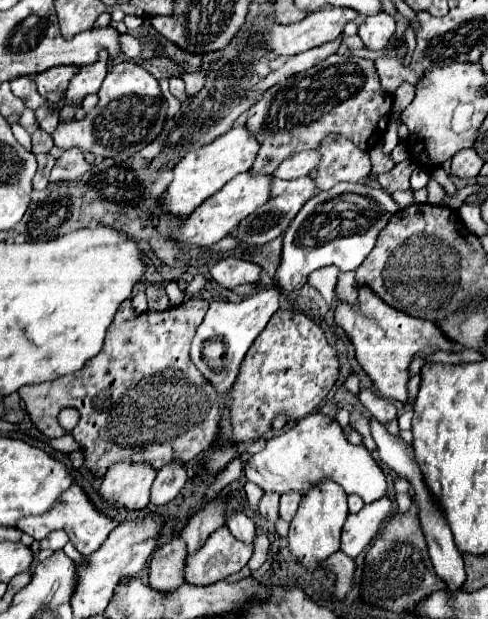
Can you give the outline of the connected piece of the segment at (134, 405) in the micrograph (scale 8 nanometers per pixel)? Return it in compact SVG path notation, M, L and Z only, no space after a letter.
M126 299L106 333L102 351L80 371L48 383L20 387L18 395L26 405L30 421L40 433L48 437L62 437L66 431L58 425L56 415L62 407L76 407L80 411L80 421L70 435L74 435L74 439L82 445L86 467L96 475L104 475L106 469L118 461L148 461L156 469L172 459L188 463L198 453L210 449L210 383L190 361L190 343L206 311L206 299L190 299L188 303L170 307L166 311L138 313L132 309L132 299Z

